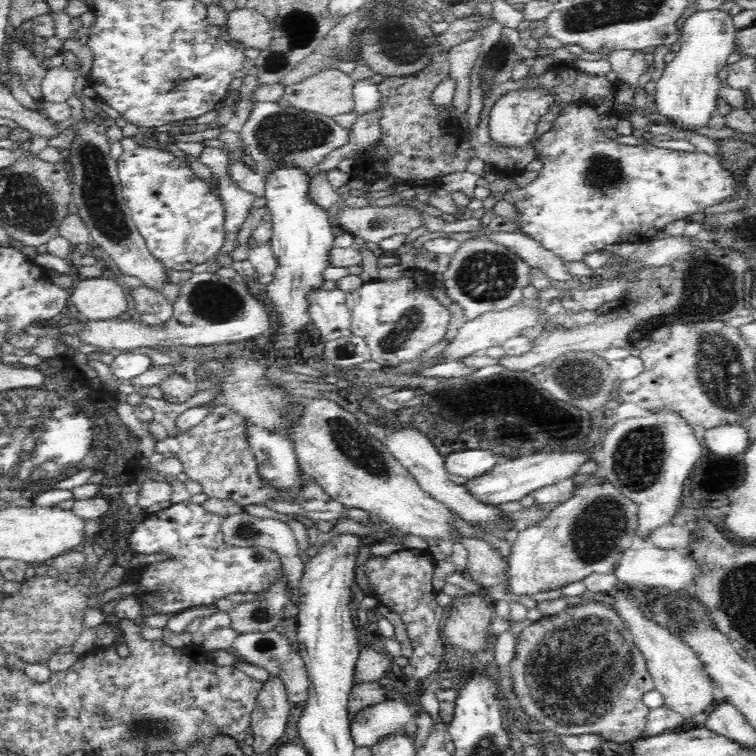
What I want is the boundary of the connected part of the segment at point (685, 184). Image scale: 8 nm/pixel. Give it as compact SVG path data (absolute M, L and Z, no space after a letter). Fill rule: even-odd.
M544 91L508 94L492 108L489 130L491 138L503 146L520 148L533 144L536 147L536 158L542 162L538 177L524 188L513 185L503 200L516 208L518 218L514 224L518 230L562 261L580 261L583 256L603 250L608 244L647 241L670 222L685 219L732 196L733 176L721 168L716 156L701 151L658 148L649 143L621 145L614 140L614 135L602 129L600 116L588 104L567 105L554 120L552 128L537 138L537 122L550 110L552 102L554 97Z

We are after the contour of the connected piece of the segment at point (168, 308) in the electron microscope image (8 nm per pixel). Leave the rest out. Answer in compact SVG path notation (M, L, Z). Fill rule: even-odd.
M141 284L130 292L134 296L134 310L140 314L142 323L151 328L164 328L174 313L174 304L148 285Z

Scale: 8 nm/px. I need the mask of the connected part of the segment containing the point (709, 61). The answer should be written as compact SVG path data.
M719 9L697 10L691 14L681 27L680 50L676 52L674 59L666 64L662 70L662 78L656 82L656 109L658 114L664 118L664 125L668 125L674 130L688 132L692 134L700 134L702 128L706 128L711 124L713 115L719 104L721 84L718 78L718 72L728 66L728 57L735 49L736 34L738 32L732 22L732 15L726 14Z

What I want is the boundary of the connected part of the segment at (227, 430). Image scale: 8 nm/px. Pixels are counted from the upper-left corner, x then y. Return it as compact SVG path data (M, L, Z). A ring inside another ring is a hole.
M226 406L213 407L200 424L190 428L188 432L180 433L176 437L165 436L156 440L154 452L170 454L177 458L188 478L203 487L204 494L212 498L232 500L242 509L246 506L264 506L268 500L296 502L296 504L304 504L310 500L320 500L326 504L332 502L328 491L318 483L316 478L304 473L303 470L299 485L295 486L291 497L284 497L284 491L278 485L266 481L260 475L258 459L250 443L246 421Z

